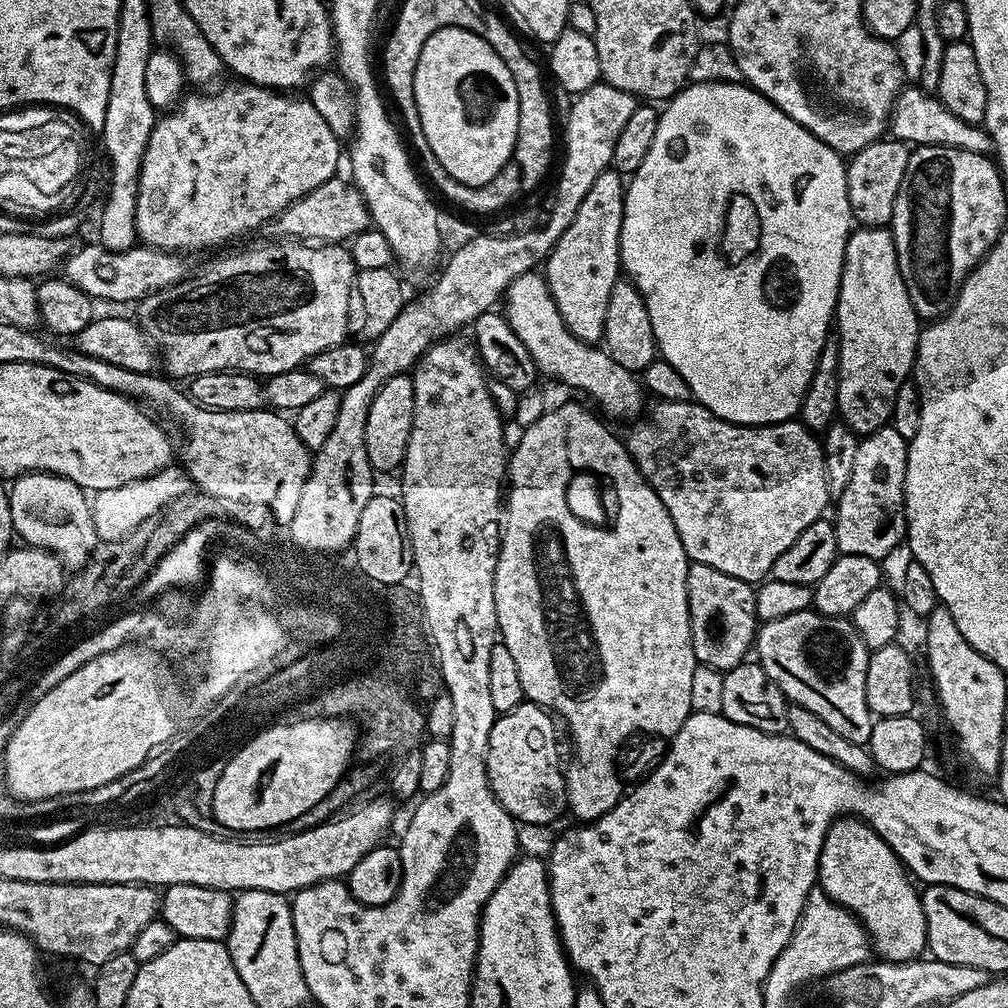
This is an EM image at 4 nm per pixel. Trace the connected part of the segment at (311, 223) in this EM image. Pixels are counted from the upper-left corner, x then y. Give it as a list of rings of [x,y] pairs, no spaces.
[[[333,178],[322,182],[310,194],[301,200],[295,200],[290,207],[284,209],[275,220],[271,221],[273,237],[287,238],[301,242],[319,242],[322,244],[338,244],[356,237],[359,232],[369,231],[370,217],[368,207],[357,190],[355,184],[347,179]]]

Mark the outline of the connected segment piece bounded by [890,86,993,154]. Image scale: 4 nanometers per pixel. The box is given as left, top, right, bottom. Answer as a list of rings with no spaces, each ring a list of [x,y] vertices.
[[[905,86],[896,95],[896,101],[892,107],[890,132],[895,139],[905,141],[912,146],[933,144],[985,154],[993,151],[992,139],[988,136],[987,128],[979,124],[962,122],[962,118],[958,118],[957,115],[950,114],[950,110],[946,110],[946,106],[941,102],[939,96],[925,92],[919,86],[913,86],[913,88]]]

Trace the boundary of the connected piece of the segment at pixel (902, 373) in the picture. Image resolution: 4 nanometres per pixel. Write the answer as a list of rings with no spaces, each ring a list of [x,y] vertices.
[[[860,226],[849,236],[844,251],[844,269],[840,279],[840,293],[836,299],[834,324],[837,329],[840,327],[838,416],[853,432],[865,437],[891,421],[898,386],[902,386],[913,375],[916,341],[922,331],[922,321],[910,302],[910,294],[906,294],[906,282],[902,282],[902,274],[898,270],[894,238],[887,227]]]

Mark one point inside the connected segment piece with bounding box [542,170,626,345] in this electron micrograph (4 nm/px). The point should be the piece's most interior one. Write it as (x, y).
(585, 262)

